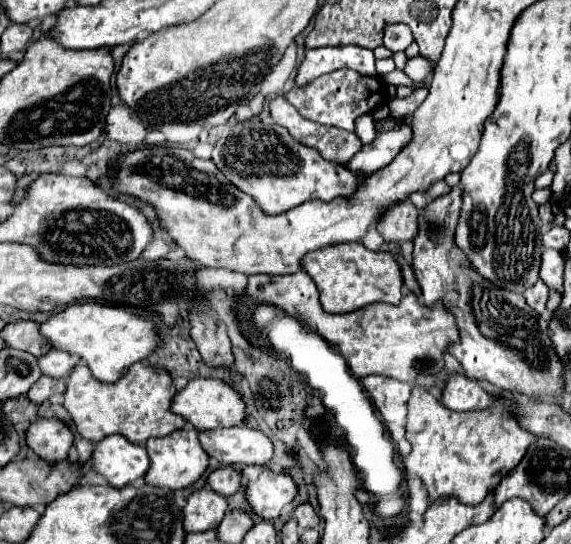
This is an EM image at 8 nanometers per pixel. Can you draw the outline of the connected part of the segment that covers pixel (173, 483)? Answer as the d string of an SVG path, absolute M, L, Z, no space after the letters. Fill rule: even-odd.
M178 429L166 437L148 439L146 449L150 455L150 469L144 479L154 487L184 489L198 481L202 473L208 469L210 457L206 455L206 451L202 451L202 445L198 443L198 429Z

